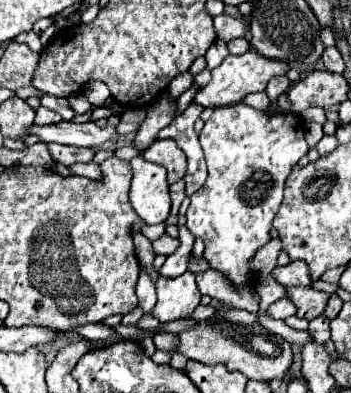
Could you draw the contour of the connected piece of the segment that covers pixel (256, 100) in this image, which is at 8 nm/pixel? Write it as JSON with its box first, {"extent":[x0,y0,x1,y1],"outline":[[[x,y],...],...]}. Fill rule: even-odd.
{"extent":[243,92,271,110],"outline":[[[255,92],[255,94],[249,94],[247,100],[243,100],[247,106],[253,106],[253,108],[259,108],[259,110],[267,110],[271,106],[271,100],[267,98],[265,92]]]}

